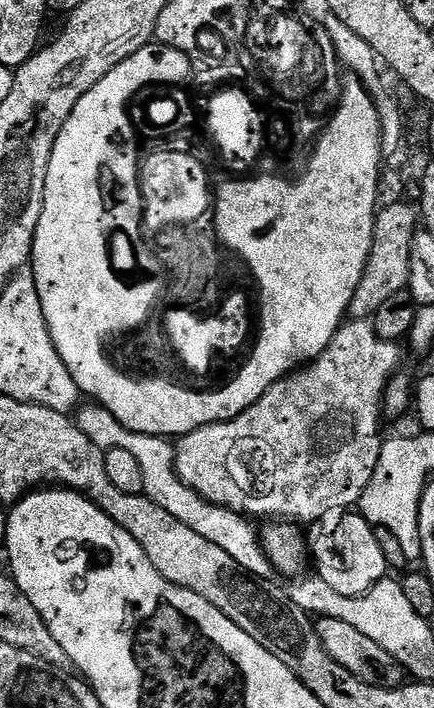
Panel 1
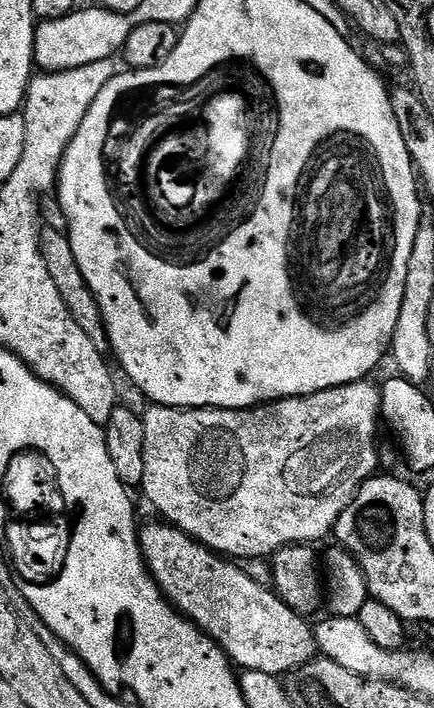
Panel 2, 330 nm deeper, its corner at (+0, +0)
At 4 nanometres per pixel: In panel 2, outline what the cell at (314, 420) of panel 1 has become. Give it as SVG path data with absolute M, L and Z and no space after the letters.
M365 378L359 380L357 384L343 384L337 388L328 388L324 392L315 392L309 396L303 398L289 398L287 400L273 400L269 403L259 405L255 408L245 408L243 410L237 410L235 408L165 408L163 406L149 407L149 412L143 413L144 417L144 429L146 430L146 470L144 471L144 482L142 485L142 491L144 496L161 512L163 519L167 523L175 524L177 528L181 528L183 532L188 533L193 540L199 540L200 543L211 548L213 552L217 554L223 554L228 558L240 558L236 556L244 556L243 558L268 558L272 553L278 551L279 548L284 548L288 544L308 544L309 542L316 542L312 540L320 540L323 536L331 537L333 535L336 523L340 517L340 512L343 508L351 502L356 491L359 490L363 481L369 479L377 471L376 463L379 462L380 456L376 453L376 427L381 427L382 413L380 410L380 389L381 385L371 384L371 379Z

